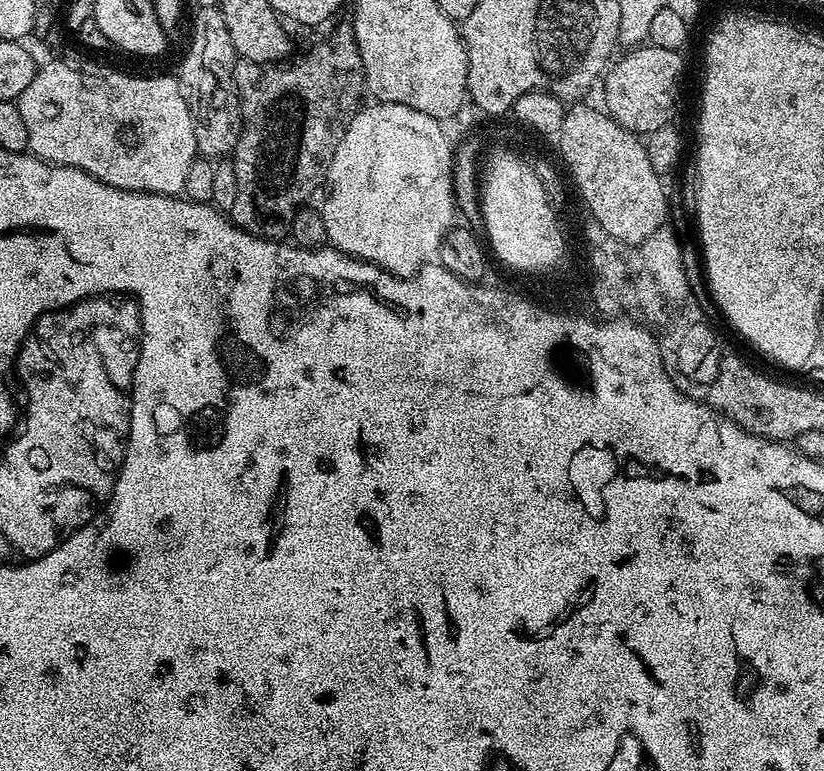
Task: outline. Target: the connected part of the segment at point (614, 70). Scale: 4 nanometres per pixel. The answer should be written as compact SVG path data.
M636 46L624 57L613 59L602 77L604 104L608 115L626 130L647 134L669 123L676 112L676 95L680 92L680 75L684 72L683 55L658 46Z

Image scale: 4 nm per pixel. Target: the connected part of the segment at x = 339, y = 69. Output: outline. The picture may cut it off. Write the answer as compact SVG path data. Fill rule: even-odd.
M344 22L325 38L321 44L316 44L308 53L305 54L304 60L293 59L291 62L277 62L274 64L259 64L249 60L240 60L236 69L232 71L232 78L236 81L236 93L240 99L240 137L236 143L234 153L234 163L236 166L236 177L238 178L238 199L234 201L230 213L230 219L242 230L246 230L255 236L271 237L275 228L280 228L289 223L293 216L301 210L304 199L315 190L316 187L323 185L326 180L326 173L330 162L334 158L334 150L338 150L338 142L342 142L342 134L346 134L348 124L356 115L361 107L360 95L365 95L364 87L364 67L362 66L362 54L358 54L356 39L352 33L351 23Z

